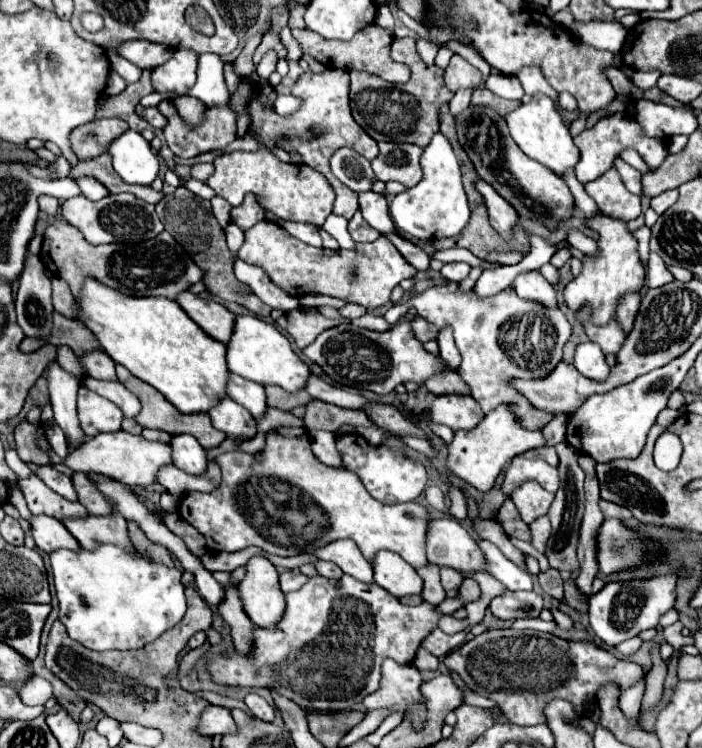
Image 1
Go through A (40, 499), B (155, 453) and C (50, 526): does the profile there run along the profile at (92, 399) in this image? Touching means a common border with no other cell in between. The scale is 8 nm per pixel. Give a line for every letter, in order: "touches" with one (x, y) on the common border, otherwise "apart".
A: apart
B: touches (104, 432)
C: apart

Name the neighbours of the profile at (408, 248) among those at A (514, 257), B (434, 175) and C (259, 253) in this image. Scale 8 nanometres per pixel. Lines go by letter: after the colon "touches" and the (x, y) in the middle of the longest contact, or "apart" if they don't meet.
A: apart
B: touches (404, 235)
C: touches (402, 253)

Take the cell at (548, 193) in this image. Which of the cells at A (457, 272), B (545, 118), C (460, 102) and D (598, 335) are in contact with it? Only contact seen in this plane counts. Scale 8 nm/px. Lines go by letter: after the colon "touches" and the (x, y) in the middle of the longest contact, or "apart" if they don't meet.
A: apart
B: touches (526, 154)
C: touches (462, 112)
D: apart

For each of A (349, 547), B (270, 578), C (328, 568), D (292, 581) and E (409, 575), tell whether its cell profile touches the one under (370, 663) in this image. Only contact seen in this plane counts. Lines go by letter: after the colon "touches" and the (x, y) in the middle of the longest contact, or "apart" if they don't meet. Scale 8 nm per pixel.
A: touches (358, 579)
B: touches (282, 617)
C: touches (328, 577)
D: touches (299, 588)
E: touches (386, 590)

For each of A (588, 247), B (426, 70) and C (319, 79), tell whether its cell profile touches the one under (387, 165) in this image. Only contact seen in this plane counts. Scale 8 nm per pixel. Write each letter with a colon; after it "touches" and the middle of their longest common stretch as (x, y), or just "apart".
A: apart
B: touches (402, 143)
C: touches (378, 151)

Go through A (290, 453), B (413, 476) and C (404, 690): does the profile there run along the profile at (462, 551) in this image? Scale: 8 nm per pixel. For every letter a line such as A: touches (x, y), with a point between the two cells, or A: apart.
A: touches (426, 541)
B: apart
C: apart

